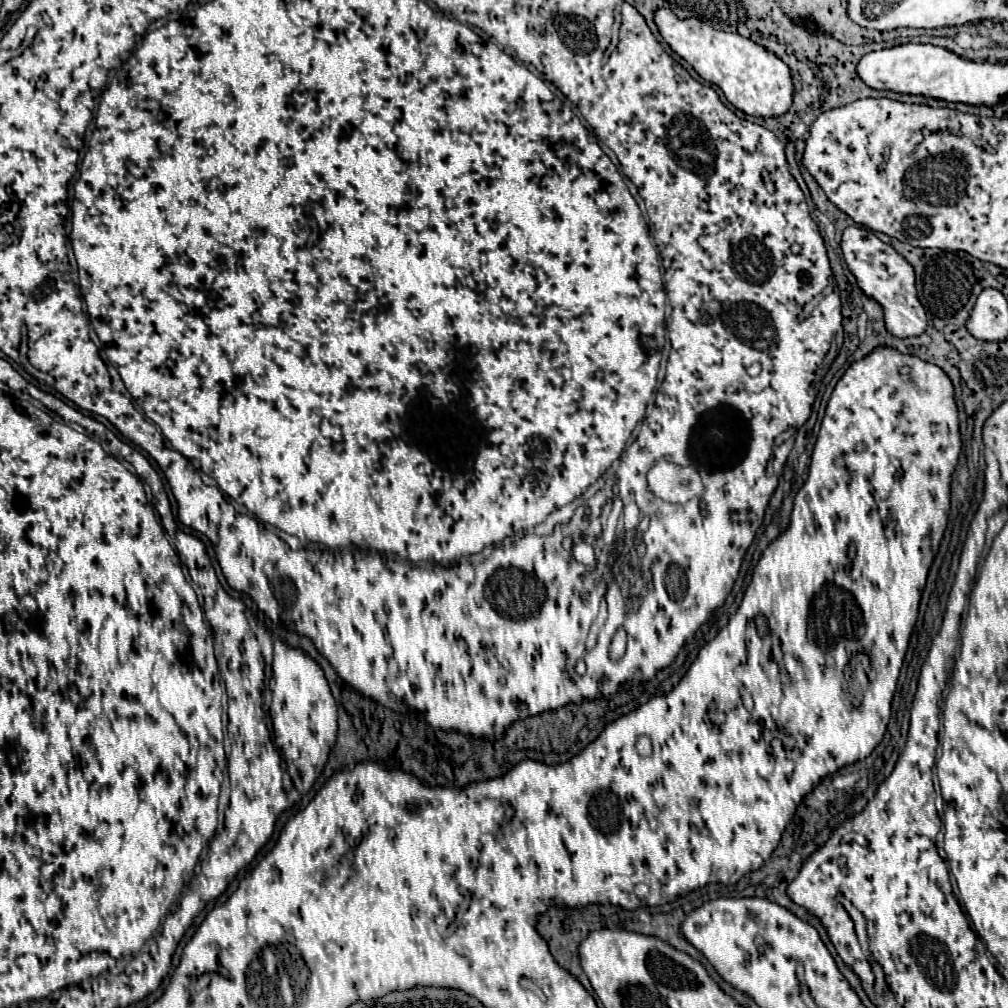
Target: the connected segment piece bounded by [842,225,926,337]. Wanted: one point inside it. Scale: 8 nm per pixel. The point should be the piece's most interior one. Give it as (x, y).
(882, 274)

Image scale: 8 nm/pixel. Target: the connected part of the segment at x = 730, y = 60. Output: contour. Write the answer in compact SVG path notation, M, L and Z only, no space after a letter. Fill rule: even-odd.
M656 9L654 23L662 39L676 55L690 63L704 81L718 85L724 91L726 99L746 115L778 117L784 115L792 105L794 89L790 69L764 47L736 33L716 31L700 19L678 19L670 9Z

